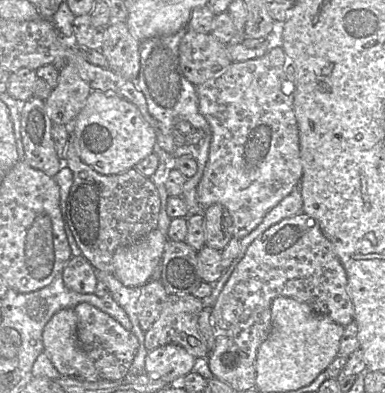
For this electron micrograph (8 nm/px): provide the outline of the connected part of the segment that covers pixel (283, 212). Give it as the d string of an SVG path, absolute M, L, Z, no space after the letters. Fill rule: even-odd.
M299 185L270 210L252 232L240 239L239 254L245 254L249 245L271 226L278 224L286 218L300 214L303 214L303 201Z

